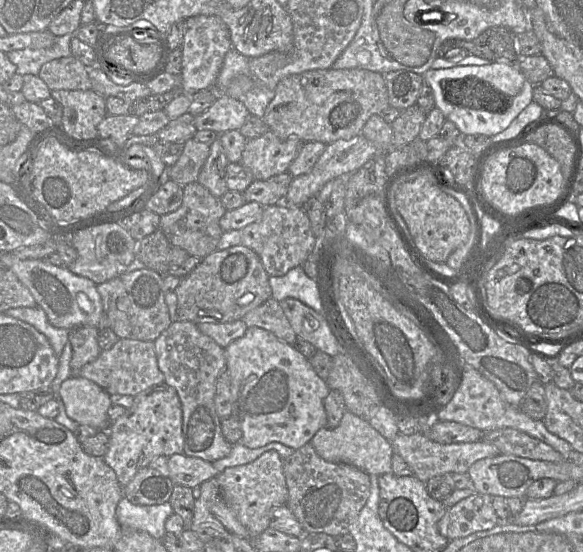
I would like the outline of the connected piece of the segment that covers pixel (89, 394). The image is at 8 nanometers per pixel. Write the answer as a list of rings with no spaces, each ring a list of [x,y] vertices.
[[[71,376],[60,385],[59,396],[66,414],[79,425],[108,431],[108,409],[112,402],[110,395],[95,382],[84,377]]]

